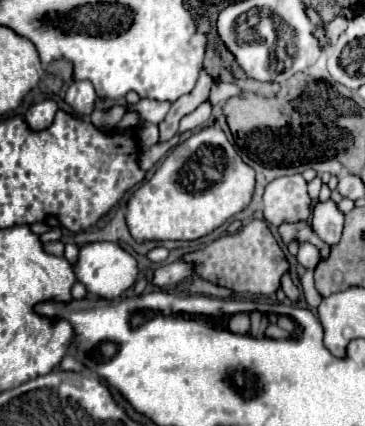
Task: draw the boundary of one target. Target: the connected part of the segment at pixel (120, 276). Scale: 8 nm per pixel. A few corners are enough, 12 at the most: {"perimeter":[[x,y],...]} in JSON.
{"perimeter":[[88,242],[72,264],[90,294],[118,298],[138,278],[114,242]]}

